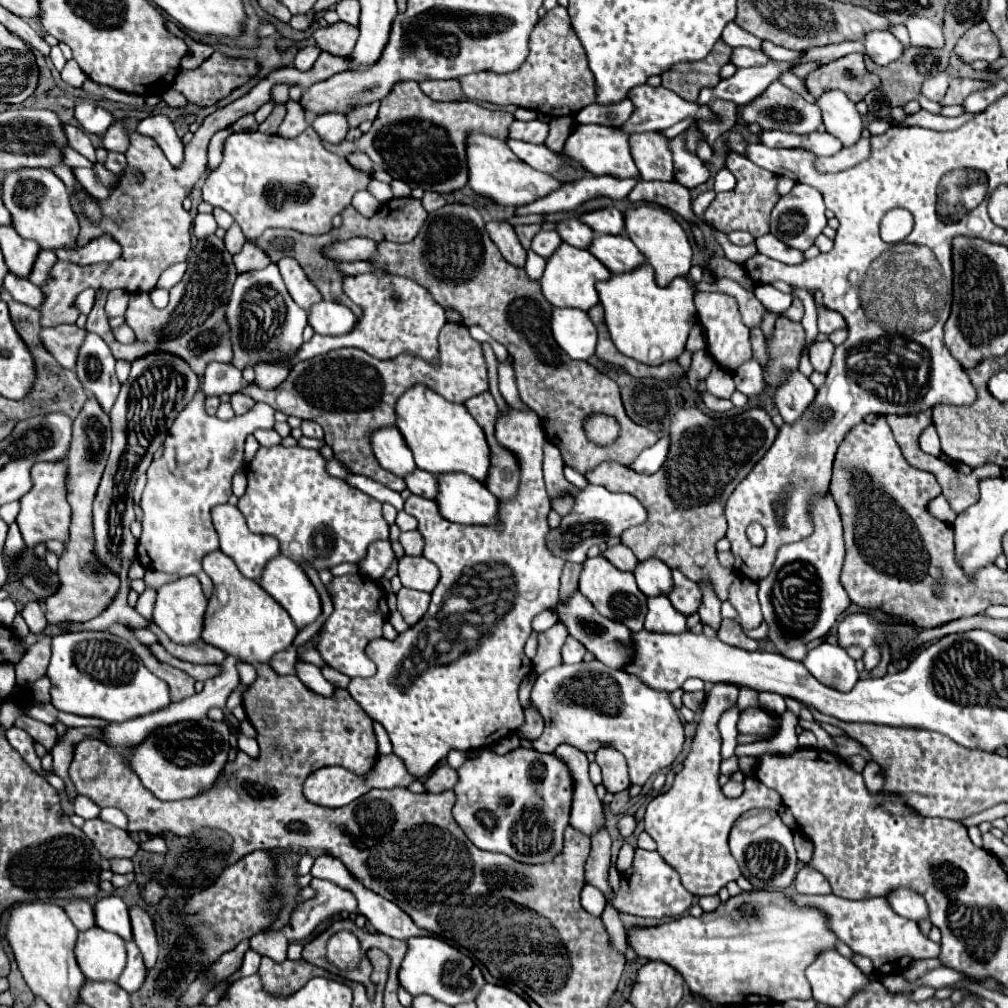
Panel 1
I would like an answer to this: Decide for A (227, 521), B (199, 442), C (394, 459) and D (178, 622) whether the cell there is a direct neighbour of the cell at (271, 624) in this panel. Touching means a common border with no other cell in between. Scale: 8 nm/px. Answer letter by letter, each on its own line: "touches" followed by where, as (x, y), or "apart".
A: touches (237, 566)
B: touches (206, 572)
C: apart
D: touches (205, 619)

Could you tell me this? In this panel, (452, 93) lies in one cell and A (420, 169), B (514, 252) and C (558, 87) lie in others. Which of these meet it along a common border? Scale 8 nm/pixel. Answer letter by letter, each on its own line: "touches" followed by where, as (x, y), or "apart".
A: touches (437, 100)
B: apart
C: touches (461, 87)

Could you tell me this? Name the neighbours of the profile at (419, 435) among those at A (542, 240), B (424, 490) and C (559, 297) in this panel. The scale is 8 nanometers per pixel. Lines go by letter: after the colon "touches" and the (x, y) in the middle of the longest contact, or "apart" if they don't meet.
A: apart
B: touches (428, 471)
C: apart

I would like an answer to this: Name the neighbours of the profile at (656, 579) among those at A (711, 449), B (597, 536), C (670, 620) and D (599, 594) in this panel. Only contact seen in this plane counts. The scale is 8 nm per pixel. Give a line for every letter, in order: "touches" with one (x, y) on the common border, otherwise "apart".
A: touches (658, 559)
B: apart
C: touches (657, 596)
D: touches (638, 585)

